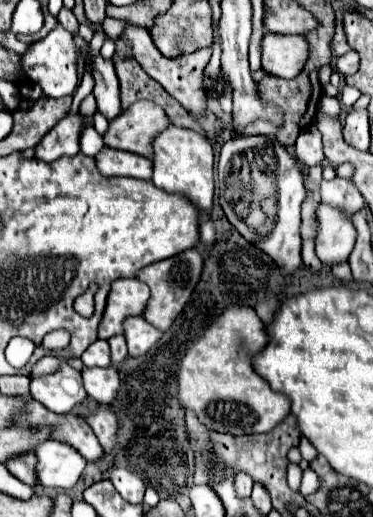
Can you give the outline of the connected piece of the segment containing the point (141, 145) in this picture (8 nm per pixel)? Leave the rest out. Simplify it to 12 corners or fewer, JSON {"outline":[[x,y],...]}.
{"outline":[[136,101],[110,121],[104,145],[154,157],[170,119]]}

